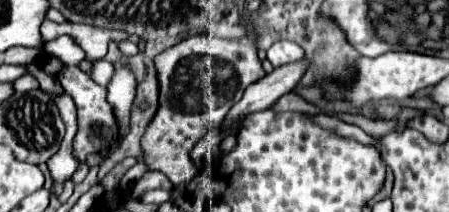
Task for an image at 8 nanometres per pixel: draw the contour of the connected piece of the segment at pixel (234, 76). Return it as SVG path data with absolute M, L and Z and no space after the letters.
M209 33L183 39L179 45L159 53L155 57L155 69L159 79L159 109L153 117L153 123L147 125L145 135L141 137L143 151L137 157L137 161L145 163L147 171L161 171L177 187L181 183L187 183L197 173L197 165L189 157L189 151L193 149L193 145L201 137L205 137L209 129L217 129L221 125L229 109L243 97L243 91L247 89L247 85L259 81L265 75L265 71L257 57L257 41L253 41L253 37L219 39Z

